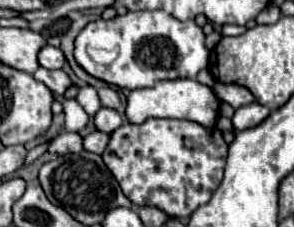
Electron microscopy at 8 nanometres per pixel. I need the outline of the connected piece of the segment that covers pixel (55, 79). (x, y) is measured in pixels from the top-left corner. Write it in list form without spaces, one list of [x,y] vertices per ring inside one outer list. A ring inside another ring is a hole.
[[[39,66],[33,76],[35,76],[39,82],[47,84],[49,90],[53,90],[53,92],[57,92],[57,94],[61,94],[61,96],[63,96],[63,92],[67,90],[67,86],[71,84],[69,76],[67,76],[63,70],[43,70],[43,66]]]

